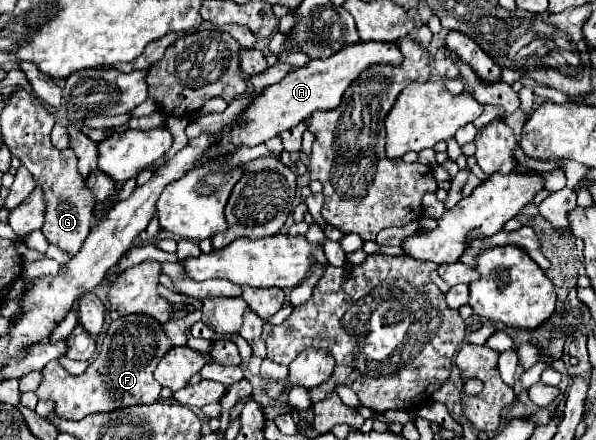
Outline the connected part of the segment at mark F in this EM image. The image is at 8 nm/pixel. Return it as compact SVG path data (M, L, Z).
M130 314L128 320L118 318L110 322L98 358L92 360L84 374L68 374L56 360L52 360L44 366L44 370L40 370L42 382L36 394L40 400L52 400L56 414L64 420L82 420L88 414L112 412L136 404L152 404L158 400L162 390L152 372L170 348L170 338L154 318L138 314Z

